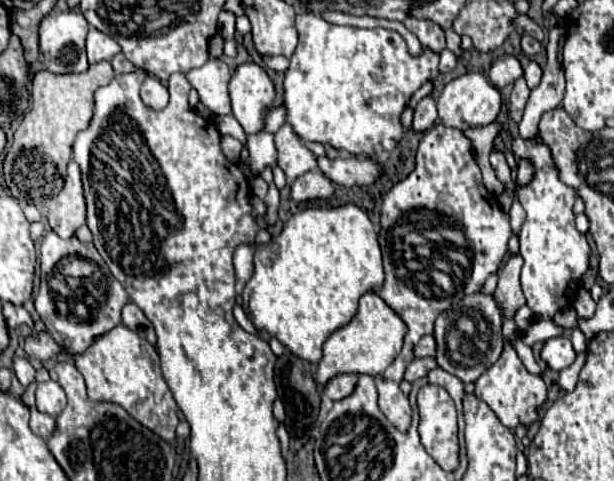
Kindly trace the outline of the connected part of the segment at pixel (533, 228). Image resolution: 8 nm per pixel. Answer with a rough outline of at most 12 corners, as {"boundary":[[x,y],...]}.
{"boundary":[[514,139],[534,179],[518,189],[520,285],[540,319],[570,307],[590,247],[574,225],[576,191],[550,149]]}

